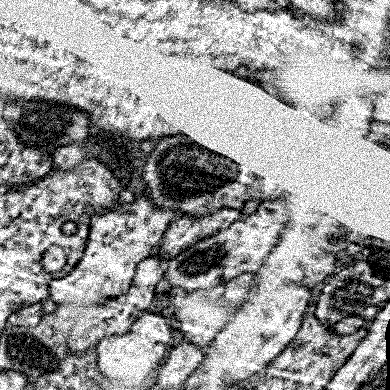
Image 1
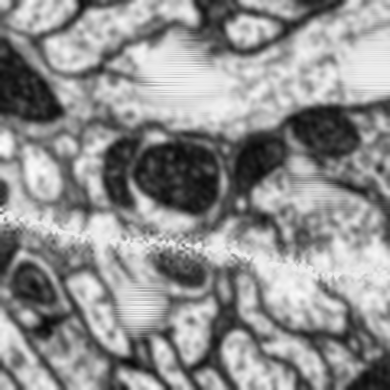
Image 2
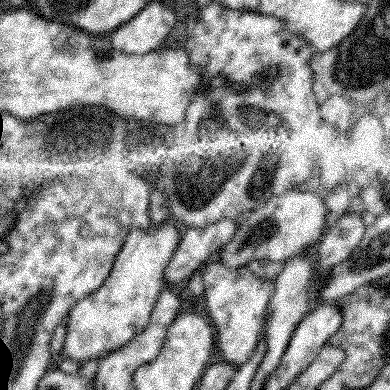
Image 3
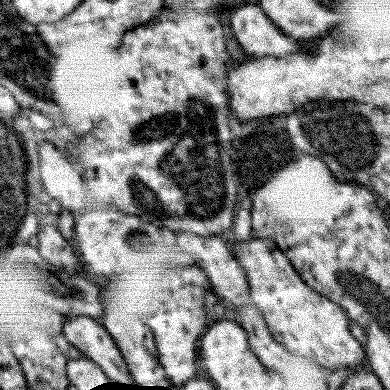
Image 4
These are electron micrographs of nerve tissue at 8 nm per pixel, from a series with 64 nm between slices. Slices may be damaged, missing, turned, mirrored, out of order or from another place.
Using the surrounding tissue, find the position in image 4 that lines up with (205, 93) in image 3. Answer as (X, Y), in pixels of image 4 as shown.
(208, 99)

